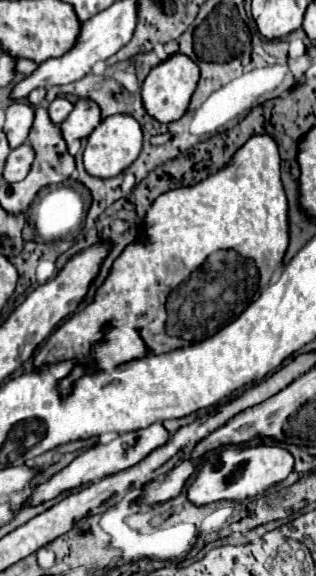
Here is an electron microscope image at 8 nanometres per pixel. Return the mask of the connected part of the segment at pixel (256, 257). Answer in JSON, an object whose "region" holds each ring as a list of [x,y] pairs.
{"region":[[[267,134],[253,136],[241,150],[237,150],[237,154],[233,156],[233,160],[227,168],[219,170],[217,174],[211,174],[207,180],[203,180],[191,188],[169,190],[153,202],[151,210],[147,212],[145,230],[143,230],[143,234],[149,240],[145,244],[133,242],[123,250],[123,254],[115,260],[107,280],[97,290],[95,302],[85,306],[81,312],[75,312],[67,322],[63,322],[41,344],[41,348],[39,348],[41,352],[37,350],[37,354],[33,358],[35,368],[91,354],[93,346],[103,340],[103,330],[109,326],[117,326],[123,330],[137,332],[141,336],[141,340],[145,342],[147,352],[151,352],[151,354],[163,354],[163,352],[171,352],[175,348],[181,348],[181,344],[171,344],[173,340],[179,342],[179,338],[167,336],[167,332],[165,332],[165,320],[167,320],[165,300],[167,300],[169,292],[175,286],[179,286],[195,268],[199,268],[211,252],[221,250],[221,248],[225,248],[225,250],[233,248],[239,256],[251,258],[259,270],[261,286],[265,288],[271,282],[271,276],[283,266],[283,256],[287,252],[287,248],[283,250],[283,246],[289,246],[287,210],[289,210],[289,206],[287,206],[285,192],[283,192],[281,176],[279,176],[277,144]]]}

